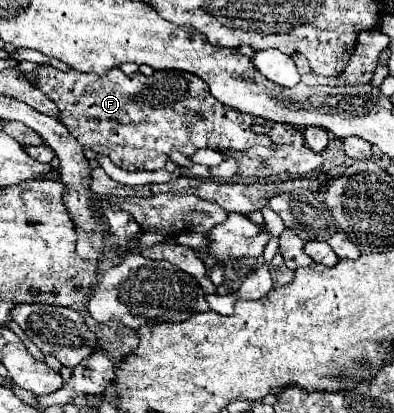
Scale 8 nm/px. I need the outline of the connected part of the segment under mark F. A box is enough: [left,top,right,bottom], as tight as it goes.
[30,63,270,171]

